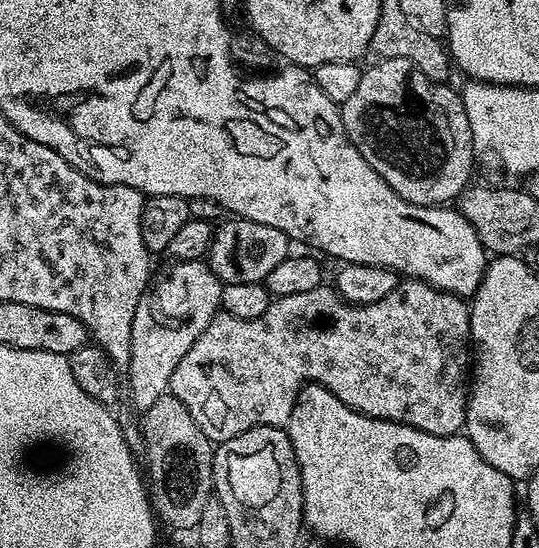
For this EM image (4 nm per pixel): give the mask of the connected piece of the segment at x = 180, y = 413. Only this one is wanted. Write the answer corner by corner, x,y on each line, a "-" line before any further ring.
168,391
153,403
153,407
142,410
141,424
145,439
145,484
149,490
152,510
160,522
175,529
194,530
205,503
212,500
213,442
197,427
189,407
181,403

